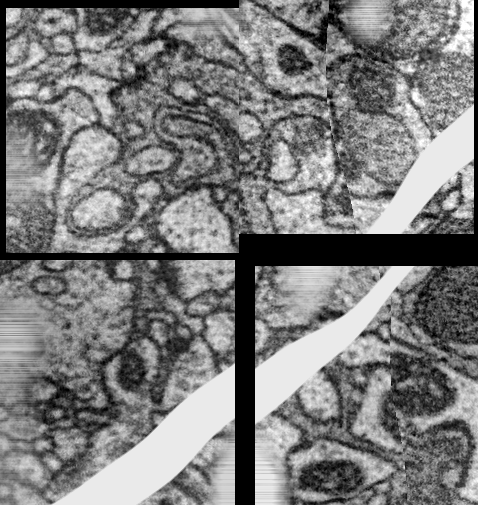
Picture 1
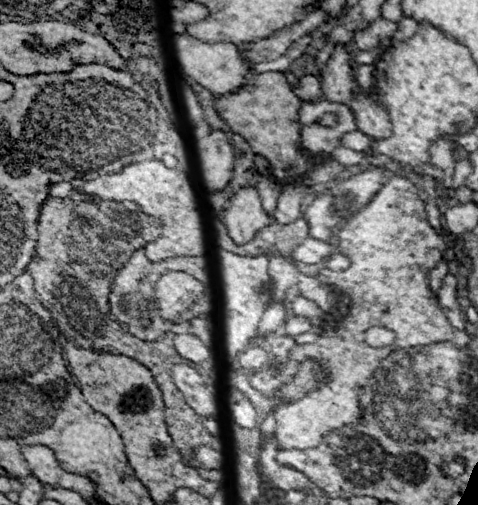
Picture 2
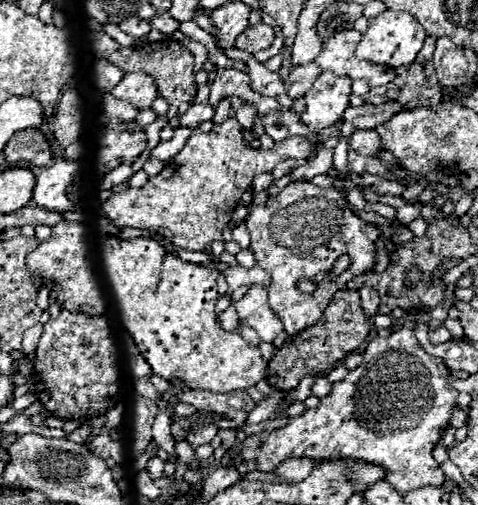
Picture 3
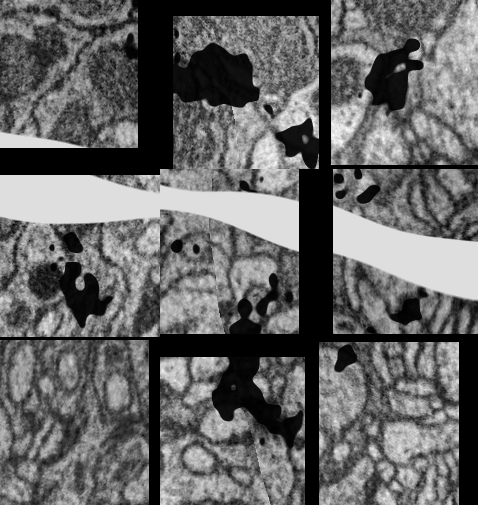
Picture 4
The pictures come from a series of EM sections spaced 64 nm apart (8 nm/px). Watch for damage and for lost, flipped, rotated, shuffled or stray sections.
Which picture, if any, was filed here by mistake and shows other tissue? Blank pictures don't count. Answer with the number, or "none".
3

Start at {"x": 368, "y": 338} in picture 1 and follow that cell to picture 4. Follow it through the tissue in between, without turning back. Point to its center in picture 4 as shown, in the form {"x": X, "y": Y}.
{"x": 264, "y": 166}

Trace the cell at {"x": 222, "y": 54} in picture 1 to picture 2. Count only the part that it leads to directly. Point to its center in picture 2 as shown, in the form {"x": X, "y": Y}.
{"x": 122, "y": 389}

